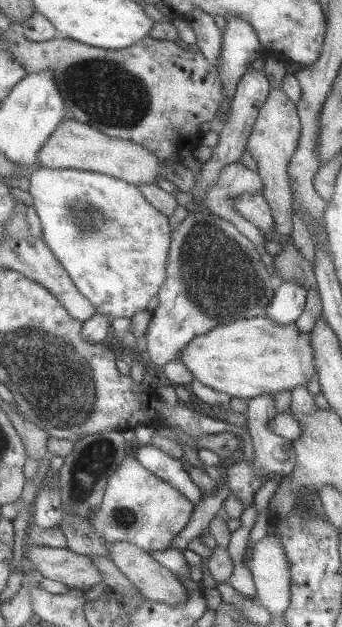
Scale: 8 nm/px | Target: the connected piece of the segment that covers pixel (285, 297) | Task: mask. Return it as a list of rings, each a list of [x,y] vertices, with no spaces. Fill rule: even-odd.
[[[294,279],[280,281],[276,291],[270,297],[265,317],[276,324],[294,324],[304,310],[306,290]]]

